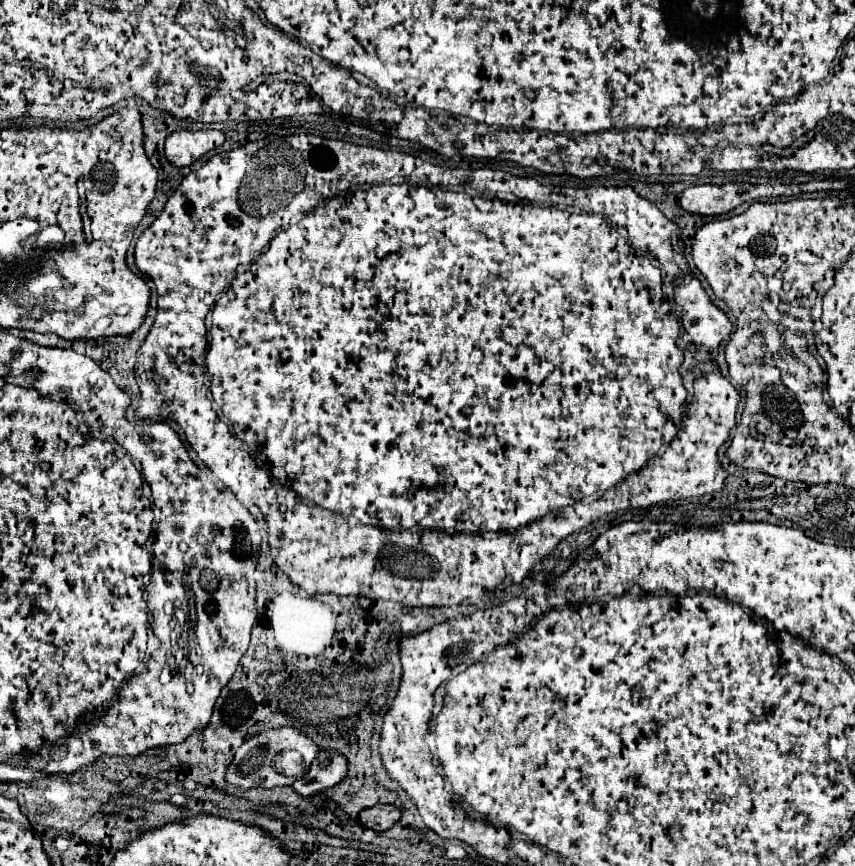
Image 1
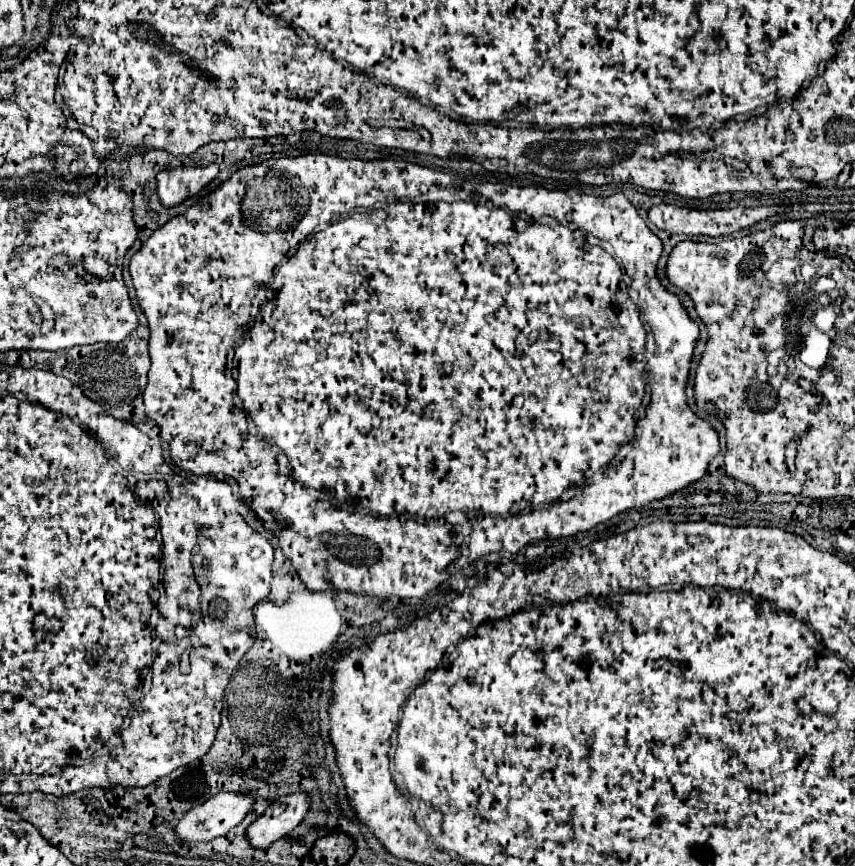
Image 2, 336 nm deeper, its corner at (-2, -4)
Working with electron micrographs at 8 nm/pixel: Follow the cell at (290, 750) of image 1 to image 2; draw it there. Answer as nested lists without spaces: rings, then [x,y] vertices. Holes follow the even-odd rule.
[[[220,791],[192,807],[176,825],[180,841],[210,841],[236,827],[256,803],[250,791]]]

